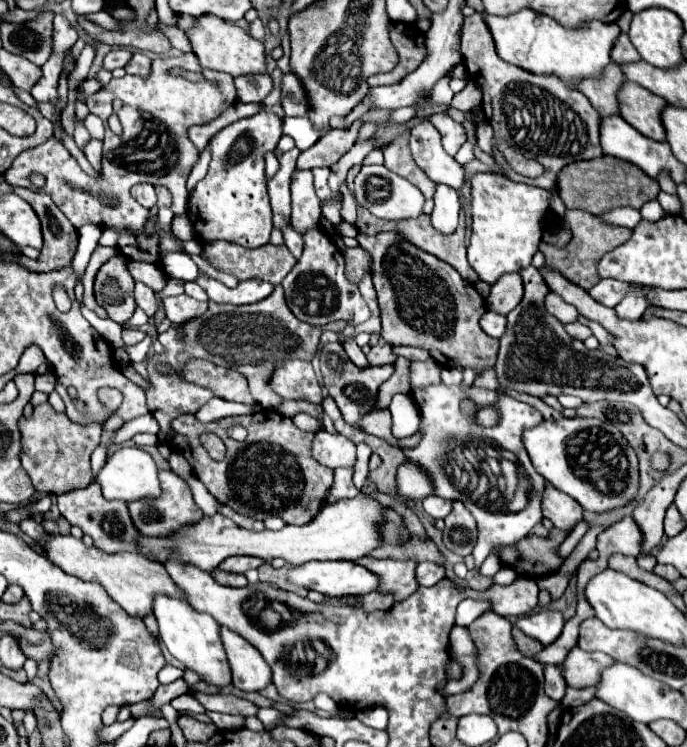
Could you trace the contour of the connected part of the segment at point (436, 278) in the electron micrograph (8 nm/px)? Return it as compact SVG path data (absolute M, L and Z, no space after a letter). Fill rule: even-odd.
M378 233L374 237L358 235L358 243L372 255L372 281L378 293L378 303L382 311L382 339L388 345L408 345L422 347L430 351L430 357L438 361L442 367L454 369L474 369L476 375L482 375L488 367L496 365L498 355L498 339L488 337L480 329L480 317L488 311L484 297L474 289L472 283L464 281L460 273L438 257L430 257L428 253L408 245L408 241L400 239L396 233Z

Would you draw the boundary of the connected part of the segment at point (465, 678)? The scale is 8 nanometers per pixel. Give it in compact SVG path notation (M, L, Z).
M454 625L450 631L450 653L456 663L462 665L462 675L456 681L450 681L444 687L444 693L456 695L468 691L478 681L478 665L476 665L476 643L470 635L468 627Z

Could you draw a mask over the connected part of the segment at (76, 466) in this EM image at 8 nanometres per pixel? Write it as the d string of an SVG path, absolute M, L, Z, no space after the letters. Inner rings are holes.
M42 403L34 409L30 419L20 419L22 433L22 467L30 475L34 489L38 493L66 493L72 489L82 489L92 483L90 455L100 443L102 425L76 425L66 413L56 413L50 403Z

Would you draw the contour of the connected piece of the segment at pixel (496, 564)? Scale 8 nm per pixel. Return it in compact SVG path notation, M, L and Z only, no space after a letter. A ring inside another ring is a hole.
M494 553L489 554L480 567L480 573L488 577L493 577L500 570L500 561Z

